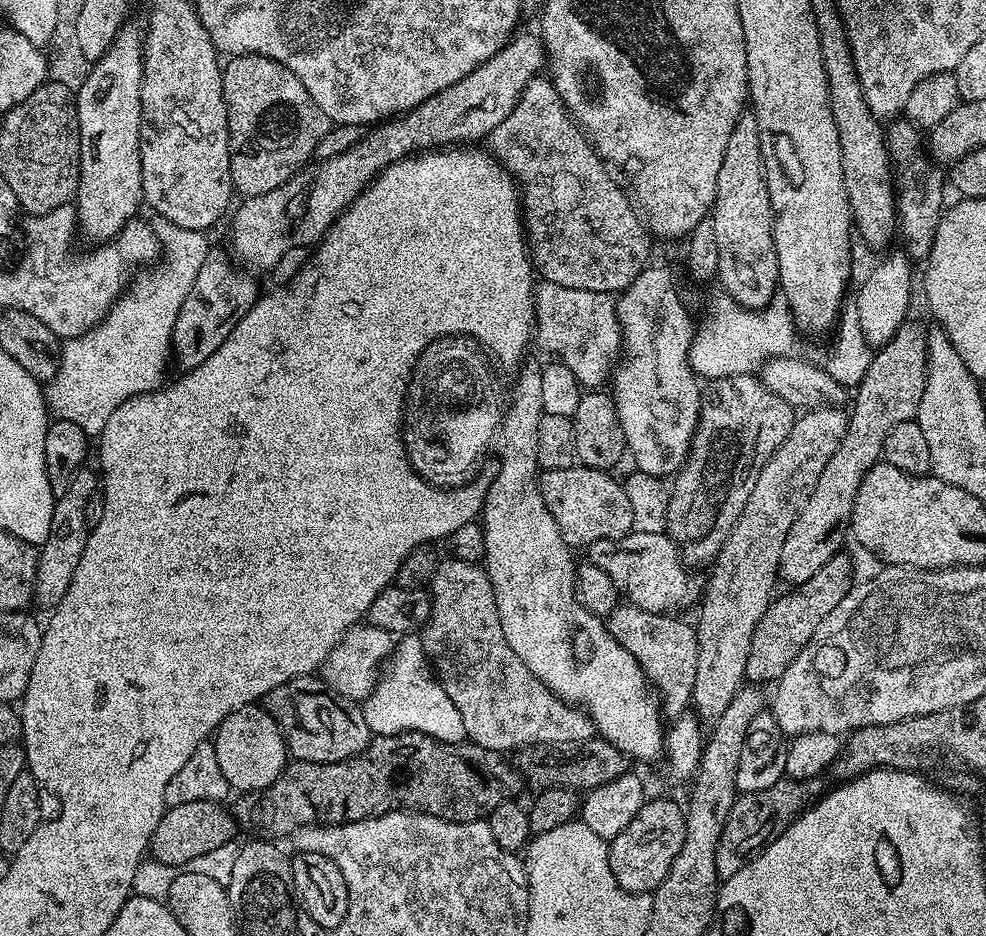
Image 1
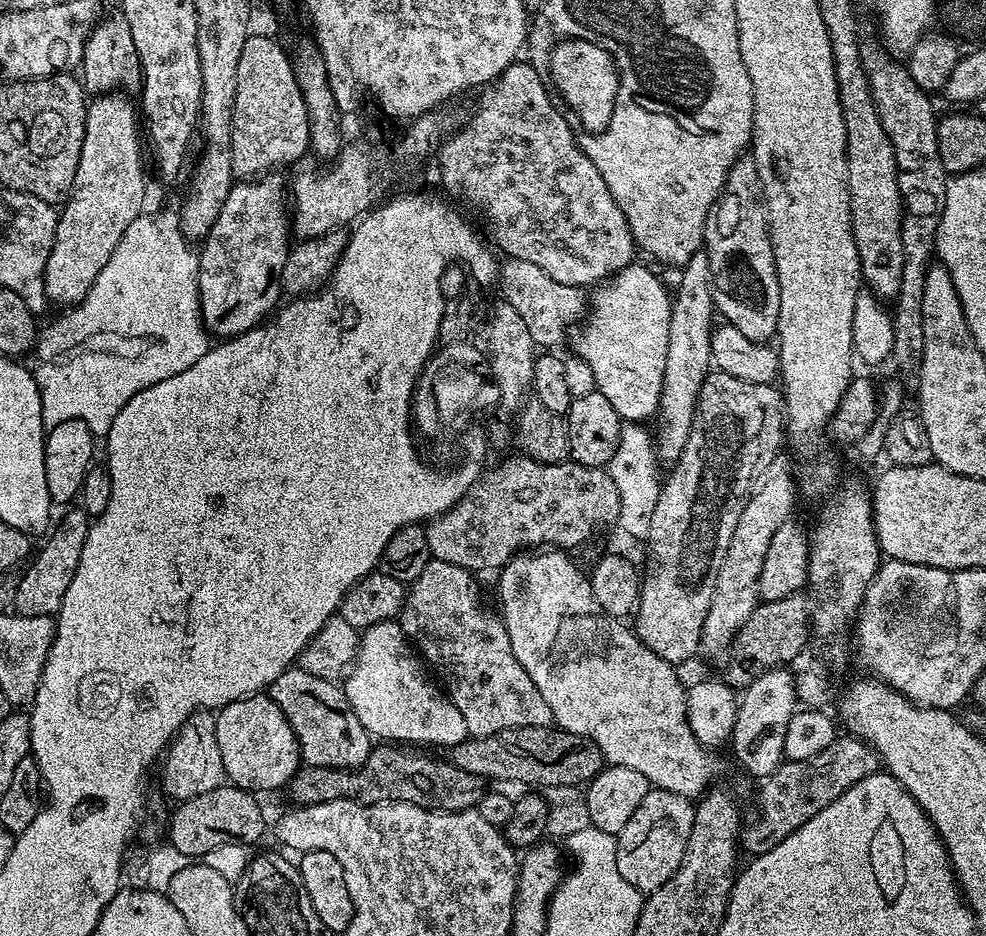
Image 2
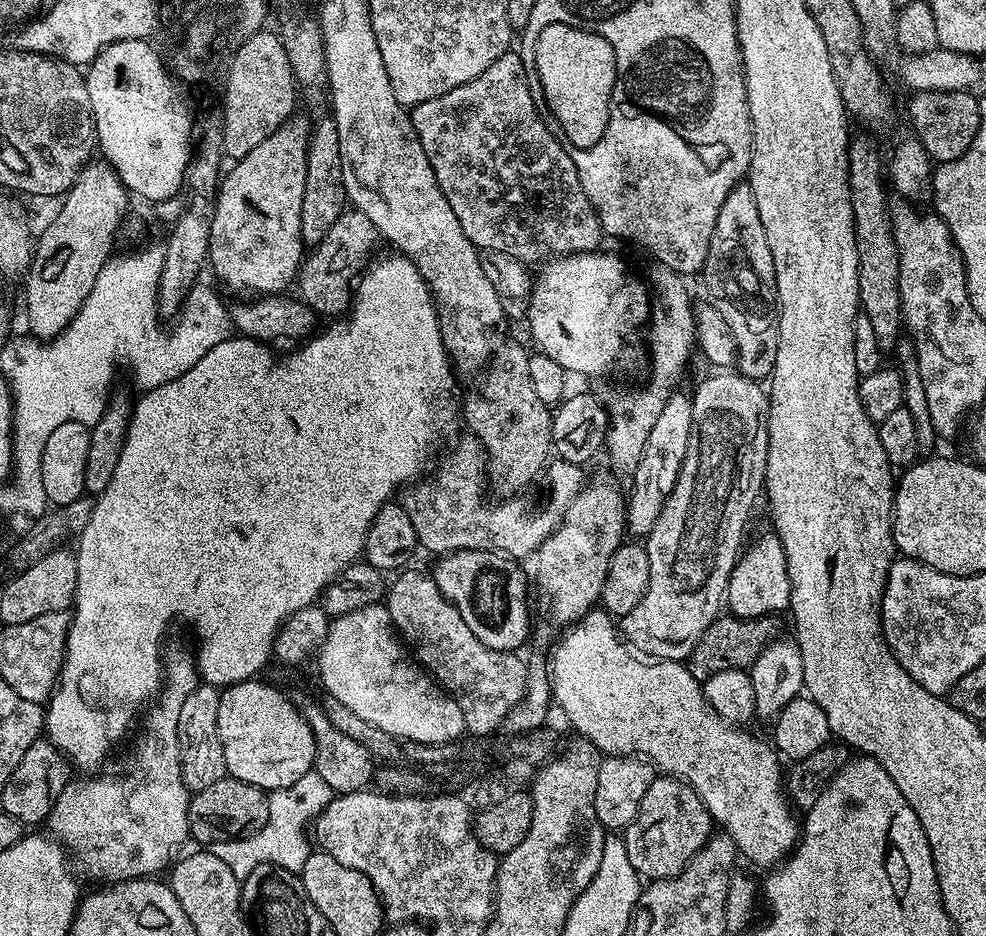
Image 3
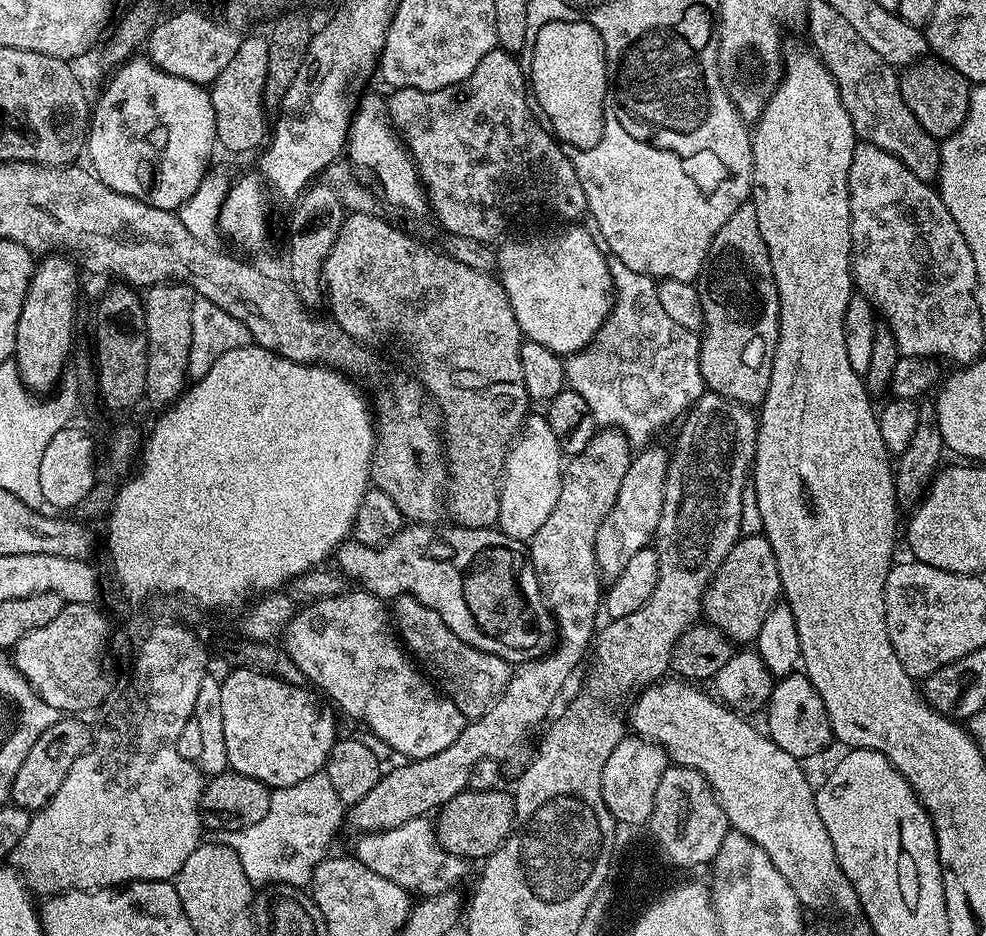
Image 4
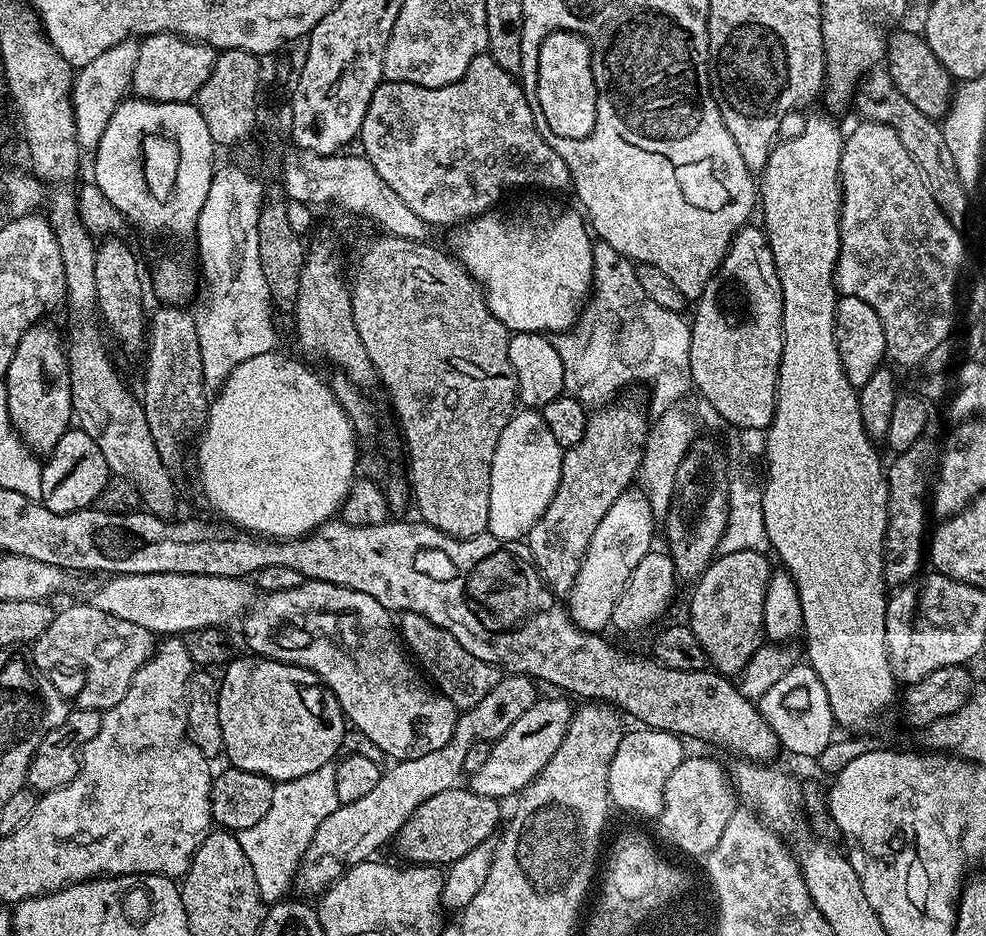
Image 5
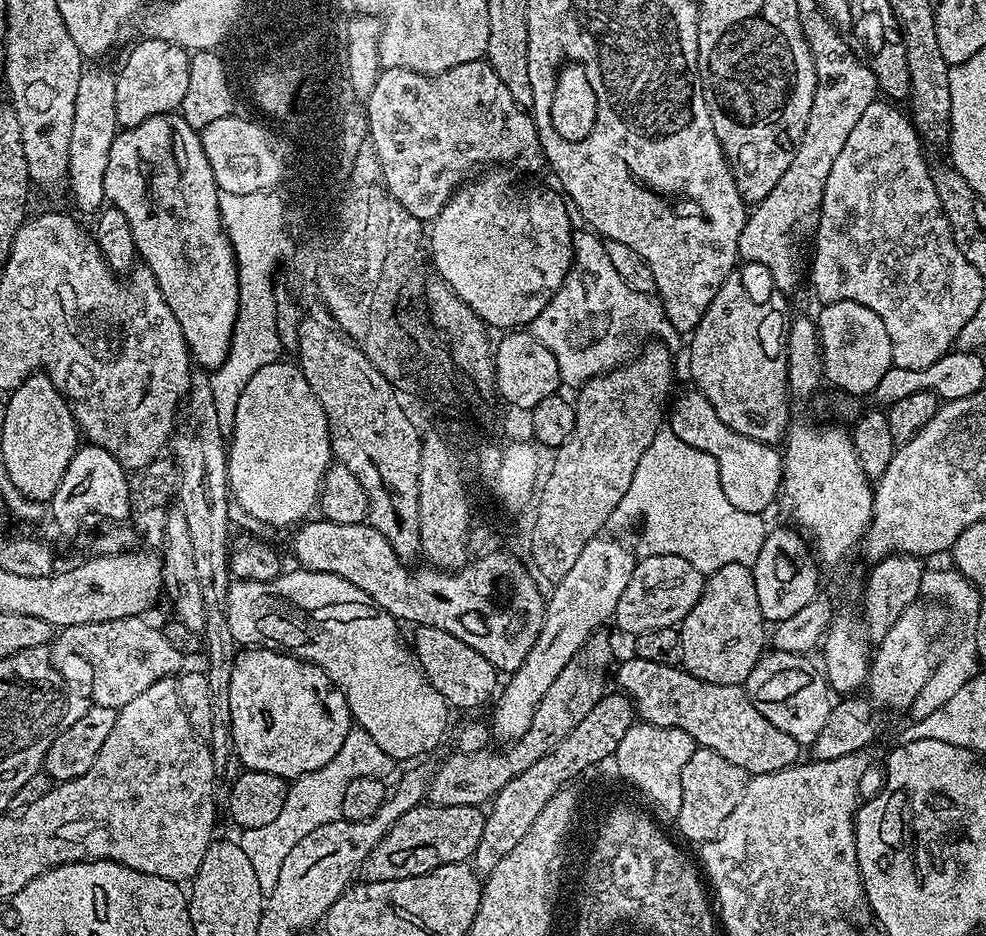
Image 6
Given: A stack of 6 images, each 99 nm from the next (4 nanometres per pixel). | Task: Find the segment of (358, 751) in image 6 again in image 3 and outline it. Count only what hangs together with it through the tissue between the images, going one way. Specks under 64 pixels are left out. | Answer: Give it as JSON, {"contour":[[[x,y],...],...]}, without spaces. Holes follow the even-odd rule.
{"contour":[[[316,771],[307,772],[285,788],[274,788],[268,792],[268,805],[270,806],[270,818],[266,818],[266,826],[249,836],[243,836],[241,840],[216,840],[210,846],[214,858],[222,858],[230,870],[241,882],[252,871],[263,864],[273,864],[279,868],[285,868],[291,872],[299,873],[305,865],[312,851],[311,839],[305,835],[306,824],[313,823],[332,801],[334,793],[330,786],[326,785],[322,776]]]}

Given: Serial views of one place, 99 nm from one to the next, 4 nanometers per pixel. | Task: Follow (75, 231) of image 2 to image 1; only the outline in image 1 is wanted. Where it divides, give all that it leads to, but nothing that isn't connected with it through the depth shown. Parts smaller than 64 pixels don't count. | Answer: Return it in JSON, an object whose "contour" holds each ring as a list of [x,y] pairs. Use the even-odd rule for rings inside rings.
{"contour":[[[125,23],[110,50],[89,67],[85,81],[74,92],[80,123],[80,181],[74,207],[78,228],[92,242],[113,240],[137,215],[144,204],[142,162],[140,161],[140,119],[142,118],[142,82],[144,81],[144,38],[141,29]]]}

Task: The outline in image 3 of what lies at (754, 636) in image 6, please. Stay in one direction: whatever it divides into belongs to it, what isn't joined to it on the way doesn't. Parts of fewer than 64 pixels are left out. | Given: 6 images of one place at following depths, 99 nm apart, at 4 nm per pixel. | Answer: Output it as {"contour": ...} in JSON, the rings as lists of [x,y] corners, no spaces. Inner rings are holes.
{"contour":[[[765,530],[749,548],[747,545],[740,553],[728,579],[726,608],[731,615],[742,620],[787,613],[791,589],[790,574],[786,570],[786,550],[782,550],[782,542],[775,532]]]}

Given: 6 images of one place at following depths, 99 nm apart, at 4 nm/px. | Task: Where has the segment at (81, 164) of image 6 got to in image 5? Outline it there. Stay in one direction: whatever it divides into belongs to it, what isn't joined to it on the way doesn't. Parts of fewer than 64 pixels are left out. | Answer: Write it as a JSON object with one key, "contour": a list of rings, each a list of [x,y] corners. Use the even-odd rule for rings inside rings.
{"contour":[[[139,39],[123,40],[118,42],[118,46],[110,46],[110,50],[98,54],[94,62],[75,73],[72,82],[72,109],[76,123],[76,140],[80,143],[81,149],[96,149],[102,133],[106,131],[106,125],[110,123],[110,114],[114,114],[120,101],[129,95],[139,50]]]}

